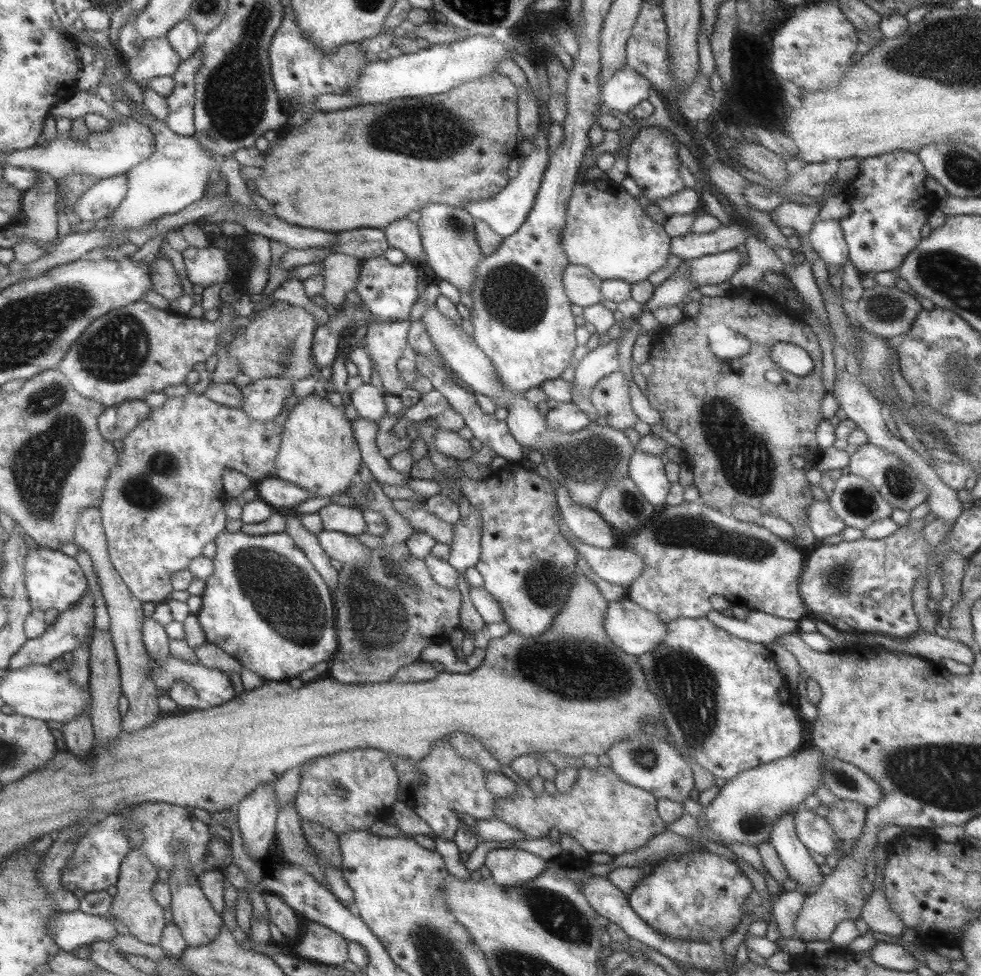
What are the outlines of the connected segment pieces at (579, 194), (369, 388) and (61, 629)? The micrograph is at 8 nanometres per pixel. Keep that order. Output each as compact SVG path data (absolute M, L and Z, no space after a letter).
M608 178L575 183L565 209L565 225L561 229L561 248L568 264L585 266L602 281L613 279L629 283L645 280L651 272L661 269L670 254L670 236L662 224L647 216L635 199L619 182Z
M371 383L361 384L349 393L350 404L358 416L377 424L385 416L385 402L378 388Z
M87 586L83 597L80 597L78 602L68 610L57 614L55 620L46 626L41 636L26 639L21 647L19 647L19 650L9 659L8 668L10 671L17 670L17 668L21 668L21 666L29 666L29 664L49 664L49 662L62 657L65 653L73 652L73 649L77 649L77 647L85 641L85 635L89 633L89 629L94 629L93 600L94 598L90 594Z

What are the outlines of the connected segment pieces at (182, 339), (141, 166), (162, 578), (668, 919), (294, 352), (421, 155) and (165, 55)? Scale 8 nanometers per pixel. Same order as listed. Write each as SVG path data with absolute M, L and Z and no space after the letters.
M139 300L121 308L109 310L99 318L95 318L71 343L69 350L59 361L56 369L67 378L73 390L81 396L97 401L104 407L113 406L123 401L145 400L149 392L163 391L168 386L177 386L185 380L193 364L205 362L214 354L219 333L230 331L231 321L237 317L233 306L225 302L221 312L214 321L205 318L193 318L187 315L178 316L169 310L151 307L146 301Z
M155 117L144 118L144 126L150 129L155 138L155 149L147 158L141 160L127 174L127 191L119 205L111 212L109 225L104 228L109 232L109 241L102 248L115 250L117 246L127 242L129 230L141 230L163 214L173 214L183 210L192 202L199 200L205 190L207 178L213 169L217 169L220 161L211 156L194 137L178 136L167 129L164 122Z
M187 392L185 395L179 397L167 397L165 403L159 407L149 409L147 417L139 421L133 430L129 431L121 442L123 447L116 452L116 464L109 470L107 479L105 480L105 487L102 491L102 499L97 504L100 511L100 518L102 521L102 528L107 542L107 550L109 560L117 574L122 578L129 593L137 598L141 603L143 602L166 602L170 598L172 585L170 584L170 574L178 570L183 570L189 565L189 561L196 556L201 555L201 550L205 544L214 541L215 536L219 532L224 531L224 523L226 515L224 513L223 504L227 497L221 483L222 471L229 468L230 470L237 470L240 474L245 474L251 480L261 480L271 477L270 470L277 457L279 445L281 444L281 431L284 426L277 424L274 420L267 420L267 422L259 422L249 418L243 410L239 407L230 407L221 403L209 400L205 395L194 392Z
M703 850L657 864L633 887L629 906L645 924L666 938L717 944L733 933L741 921L743 901L751 892L751 882L735 863Z
M288 305L287 308L275 310L273 306L263 309L261 313L251 316L251 321L237 330L232 335L231 342L227 343L227 352L229 356L233 356L239 364L239 370L245 376L249 376L251 382L259 380L259 378L285 378L289 382L295 382L302 378L311 376L315 368L313 357L311 357L311 344L313 344L313 332L316 329L316 323L313 316L305 311L302 307Z
M493 71L483 77L463 82L446 93L419 96L419 98L395 98L385 104L355 105L327 113L315 112L304 124L287 130L285 136L277 136L279 139L269 144L269 153L264 155L263 173L254 179L255 190L259 196L267 200L277 218L295 226L335 233L356 228L384 229L393 220L405 217L411 210L419 211L429 203L465 208L465 205L471 201L493 197L509 182L507 166L516 154L515 146L519 140L517 136L517 93L517 87L511 82L511 79Z
M153 38L143 41L138 54L132 58L122 58L122 63L129 80L143 87L149 78L170 77L180 61L165 38Z

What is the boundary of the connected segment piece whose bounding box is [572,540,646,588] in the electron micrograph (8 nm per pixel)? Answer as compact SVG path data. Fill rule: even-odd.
M578 540L574 541L572 546L601 580L625 588L637 578L646 565L645 559L637 556L633 550L615 546L610 549L597 548Z

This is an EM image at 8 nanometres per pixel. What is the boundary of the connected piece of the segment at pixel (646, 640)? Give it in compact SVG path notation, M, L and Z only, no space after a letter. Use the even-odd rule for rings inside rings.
M627 598L609 603L603 622L611 642L634 657L649 652L667 633L665 621Z

